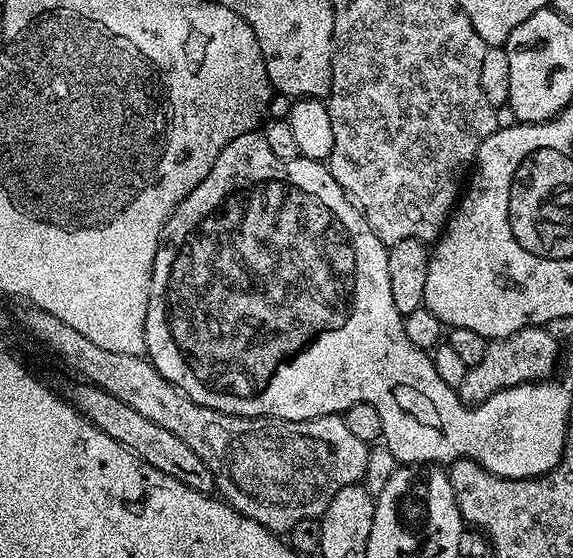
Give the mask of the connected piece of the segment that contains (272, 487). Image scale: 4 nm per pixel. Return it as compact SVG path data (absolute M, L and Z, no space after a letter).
M30 305L29 311L22 316L21 322L29 329L29 334L41 346L46 346L57 358L62 358L84 381L103 388L115 400L123 400L135 412L147 416L147 420L155 420L159 428L167 428L167 432L175 432L183 444L188 444L211 468L216 489L223 495L234 510L243 516L263 524L263 528L272 530L274 534L284 535L299 520L304 518L320 519L327 504L344 486L356 486L365 477L365 469L369 467L370 447L363 440L355 440L355 435L347 432L344 417L328 414L322 418L313 418L310 422L284 422L278 418L244 418L231 416L227 412L219 412L215 408L203 408L203 404L195 404L178 386L171 385L149 361L148 357L127 352L111 352L107 348L99 348L81 332L75 332L71 324L63 324L46 310Z

